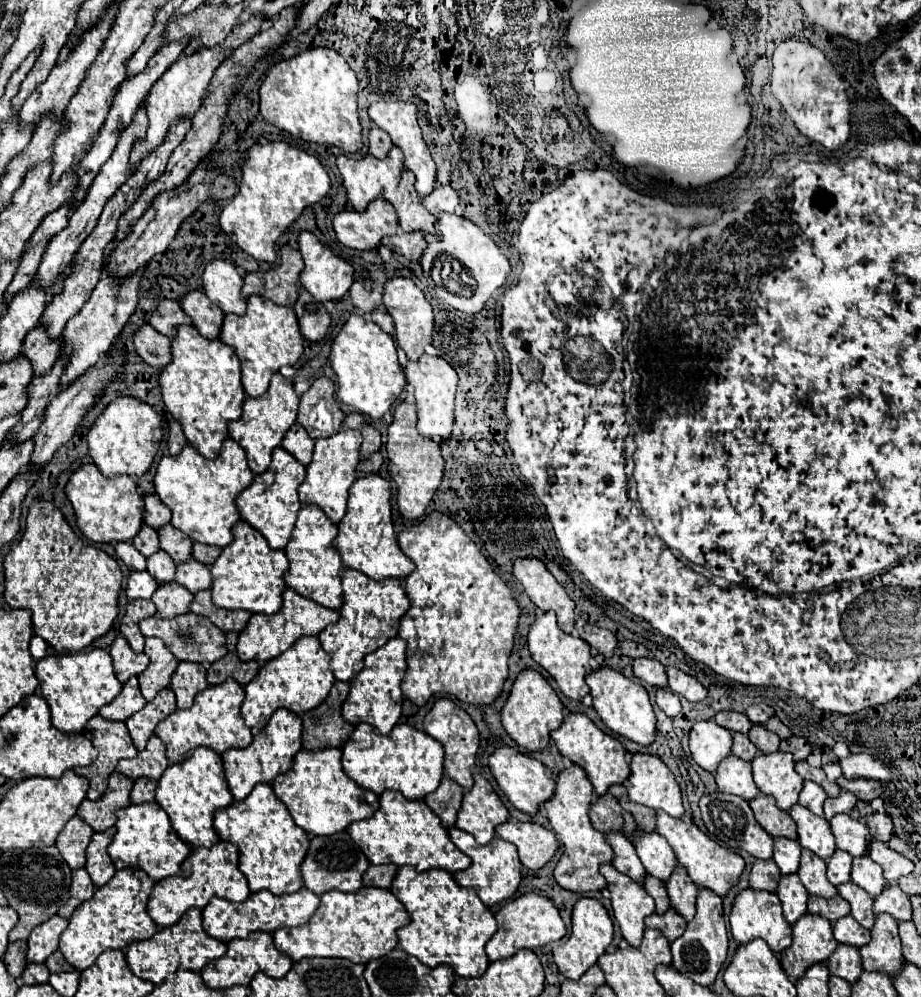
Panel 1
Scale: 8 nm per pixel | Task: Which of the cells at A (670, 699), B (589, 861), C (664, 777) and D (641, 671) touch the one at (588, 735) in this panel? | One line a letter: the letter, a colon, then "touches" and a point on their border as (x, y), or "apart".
A: apart
B: touches (586, 775)
C: touches (629, 774)
D: apart

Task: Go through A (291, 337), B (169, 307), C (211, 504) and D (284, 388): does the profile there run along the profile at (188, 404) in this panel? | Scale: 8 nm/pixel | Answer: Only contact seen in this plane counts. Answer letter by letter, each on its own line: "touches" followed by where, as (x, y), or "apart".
A: touches (239, 364)
B: touches (178, 326)
C: touches (202, 454)
D: touches (235, 419)

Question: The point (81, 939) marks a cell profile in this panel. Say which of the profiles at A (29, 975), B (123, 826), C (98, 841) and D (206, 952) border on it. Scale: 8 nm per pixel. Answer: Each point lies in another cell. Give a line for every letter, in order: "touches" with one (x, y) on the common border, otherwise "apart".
A: apart
B: touches (139, 868)
C: touches (108, 880)
D: touches (141, 939)

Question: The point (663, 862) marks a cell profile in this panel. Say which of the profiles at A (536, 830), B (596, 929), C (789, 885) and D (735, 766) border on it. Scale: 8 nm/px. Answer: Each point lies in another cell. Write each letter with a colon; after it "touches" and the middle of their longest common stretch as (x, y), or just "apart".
A: apart
B: apart
C: apart
D: apart

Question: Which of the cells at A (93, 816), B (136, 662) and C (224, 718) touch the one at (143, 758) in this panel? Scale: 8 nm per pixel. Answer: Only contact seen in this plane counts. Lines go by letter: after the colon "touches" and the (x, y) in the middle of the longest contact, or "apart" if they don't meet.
A: touches (124, 774)
B: apart
C: touches (164, 747)

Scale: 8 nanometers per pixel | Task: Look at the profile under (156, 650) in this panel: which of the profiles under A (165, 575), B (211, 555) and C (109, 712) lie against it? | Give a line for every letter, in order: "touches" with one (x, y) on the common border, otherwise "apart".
A: apart
B: apart
C: touches (140, 690)

